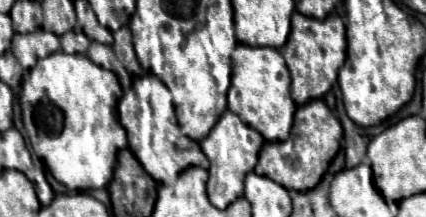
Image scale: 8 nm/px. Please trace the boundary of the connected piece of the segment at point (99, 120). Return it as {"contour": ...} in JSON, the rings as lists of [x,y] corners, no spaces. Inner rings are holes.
{"contour":[[[55,52],[27,72],[19,102],[29,142],[53,178],[69,190],[109,184],[117,154],[127,148],[127,134],[117,114],[121,94],[117,76],[93,64],[85,54]]]}

